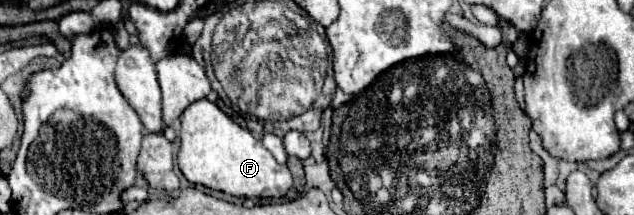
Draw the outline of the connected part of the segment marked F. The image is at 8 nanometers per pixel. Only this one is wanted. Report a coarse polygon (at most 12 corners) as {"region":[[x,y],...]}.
{"region":[[215,103],[183,111],[179,169],[235,197],[281,199],[293,185]]}

